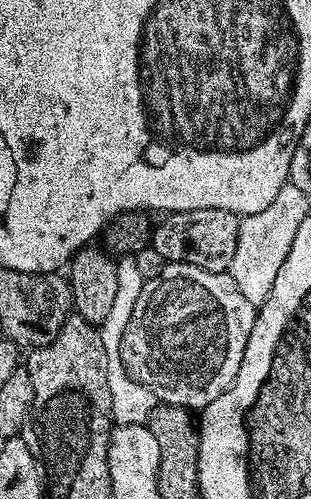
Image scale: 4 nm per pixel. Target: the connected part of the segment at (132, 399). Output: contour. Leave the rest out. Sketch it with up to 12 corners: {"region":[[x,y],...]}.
{"region":[[117,262],[117,298],[99,327],[114,418],[146,424],[155,394],[127,374],[123,334],[145,280]]}

